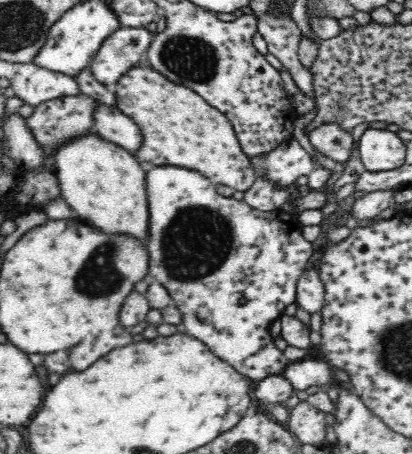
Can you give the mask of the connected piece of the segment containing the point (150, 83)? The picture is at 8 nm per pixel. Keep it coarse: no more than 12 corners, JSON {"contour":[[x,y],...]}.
{"contour":[[146,61],[114,86],[137,159],[249,191],[233,124]]}

